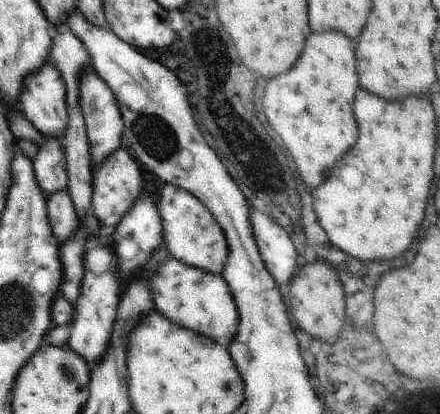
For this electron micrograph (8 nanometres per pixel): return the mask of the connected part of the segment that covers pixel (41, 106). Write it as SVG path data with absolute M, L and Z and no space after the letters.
M46 61L34 75L26 75L26 87L22 87L20 105L24 115L30 119L30 123L42 133L42 135L56 135L57 138L64 137L69 118L67 115L67 89L62 81L60 71Z

